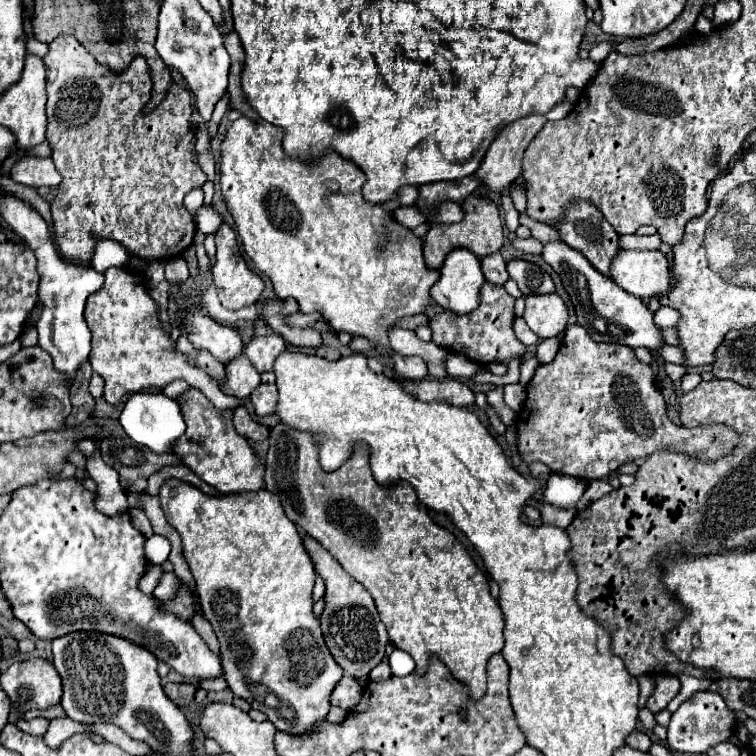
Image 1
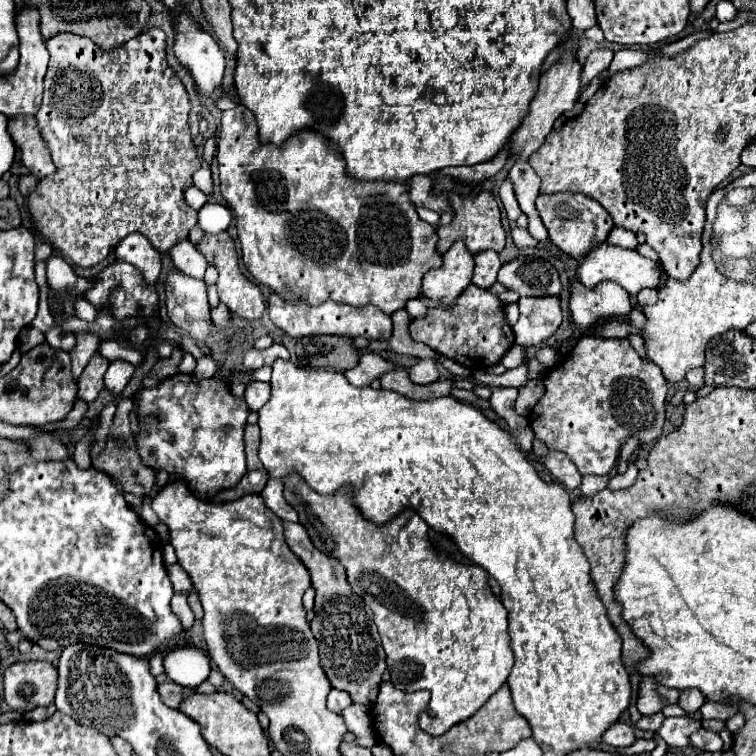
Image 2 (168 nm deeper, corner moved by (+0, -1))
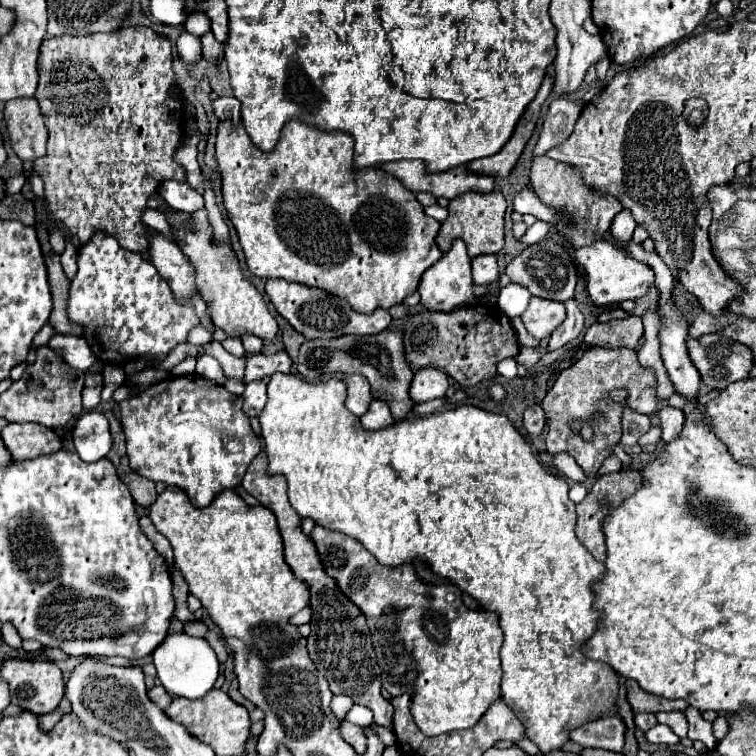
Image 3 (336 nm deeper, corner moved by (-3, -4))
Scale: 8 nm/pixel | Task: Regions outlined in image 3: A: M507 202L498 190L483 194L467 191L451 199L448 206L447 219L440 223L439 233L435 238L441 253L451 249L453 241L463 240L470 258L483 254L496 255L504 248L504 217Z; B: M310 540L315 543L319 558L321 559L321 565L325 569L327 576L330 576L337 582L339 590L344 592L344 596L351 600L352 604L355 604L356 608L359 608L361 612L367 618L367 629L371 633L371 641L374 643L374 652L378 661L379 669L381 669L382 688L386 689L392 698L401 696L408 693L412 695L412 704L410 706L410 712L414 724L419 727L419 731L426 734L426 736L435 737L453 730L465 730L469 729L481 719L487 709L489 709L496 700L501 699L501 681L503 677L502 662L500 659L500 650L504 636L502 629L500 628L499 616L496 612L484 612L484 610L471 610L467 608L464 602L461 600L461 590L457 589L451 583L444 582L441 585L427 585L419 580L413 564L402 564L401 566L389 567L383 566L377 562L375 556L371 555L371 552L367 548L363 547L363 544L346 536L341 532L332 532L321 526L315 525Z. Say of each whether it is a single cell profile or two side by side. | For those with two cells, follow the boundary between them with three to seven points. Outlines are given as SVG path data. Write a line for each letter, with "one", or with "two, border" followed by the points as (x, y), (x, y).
A: one
B: one

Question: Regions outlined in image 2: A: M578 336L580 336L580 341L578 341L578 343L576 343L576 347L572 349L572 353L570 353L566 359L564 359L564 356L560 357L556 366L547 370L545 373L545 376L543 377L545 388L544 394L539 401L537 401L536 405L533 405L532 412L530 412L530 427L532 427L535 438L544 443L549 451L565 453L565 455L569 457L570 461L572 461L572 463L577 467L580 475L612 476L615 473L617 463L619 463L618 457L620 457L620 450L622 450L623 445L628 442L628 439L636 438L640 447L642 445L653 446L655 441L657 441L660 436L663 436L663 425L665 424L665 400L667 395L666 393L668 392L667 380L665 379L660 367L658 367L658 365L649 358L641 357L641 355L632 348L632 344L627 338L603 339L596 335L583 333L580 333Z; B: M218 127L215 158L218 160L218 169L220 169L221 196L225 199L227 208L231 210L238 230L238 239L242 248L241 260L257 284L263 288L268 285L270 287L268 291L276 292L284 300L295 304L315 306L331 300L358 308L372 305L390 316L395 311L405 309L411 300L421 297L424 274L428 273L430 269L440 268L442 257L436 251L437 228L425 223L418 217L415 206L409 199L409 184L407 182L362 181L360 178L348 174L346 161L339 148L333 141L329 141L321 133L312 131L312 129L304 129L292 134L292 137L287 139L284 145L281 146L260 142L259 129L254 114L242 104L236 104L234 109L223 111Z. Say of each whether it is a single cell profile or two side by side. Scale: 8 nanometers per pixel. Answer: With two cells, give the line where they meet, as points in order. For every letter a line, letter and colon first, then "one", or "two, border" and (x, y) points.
A: one
B: one

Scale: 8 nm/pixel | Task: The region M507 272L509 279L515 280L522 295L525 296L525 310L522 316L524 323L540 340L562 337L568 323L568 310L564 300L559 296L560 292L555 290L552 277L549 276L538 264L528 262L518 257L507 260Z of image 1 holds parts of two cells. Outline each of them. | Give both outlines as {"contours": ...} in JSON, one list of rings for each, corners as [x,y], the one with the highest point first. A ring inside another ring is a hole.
{"contours":[[[[518,257],[507,260],[509,279],[515,280],[522,295],[544,295],[555,292],[552,277],[538,264]]],[[[560,292],[525,295],[524,323],[540,340],[562,337],[568,323],[568,310]]]]}

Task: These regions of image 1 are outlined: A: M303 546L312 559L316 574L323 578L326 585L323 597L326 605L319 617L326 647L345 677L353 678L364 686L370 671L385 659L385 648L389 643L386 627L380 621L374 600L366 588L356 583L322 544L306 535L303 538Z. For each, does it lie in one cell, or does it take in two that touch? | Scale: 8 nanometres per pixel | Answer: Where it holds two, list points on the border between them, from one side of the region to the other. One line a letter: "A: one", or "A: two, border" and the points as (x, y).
A: one

